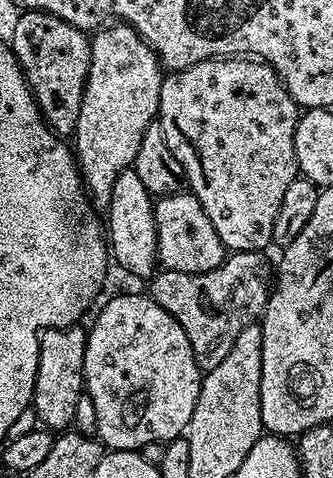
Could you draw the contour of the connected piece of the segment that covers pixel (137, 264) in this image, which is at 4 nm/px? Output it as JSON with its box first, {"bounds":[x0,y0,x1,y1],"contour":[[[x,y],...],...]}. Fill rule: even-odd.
{"bounds":[108,170,159,281],"contour":[[[134,170],[120,173],[116,177],[116,185],[112,185],[112,197],[108,214],[108,251],[114,259],[130,275],[149,281],[159,270],[158,238],[156,237],[156,217],[154,216],[155,200],[144,189],[144,181]]]}

